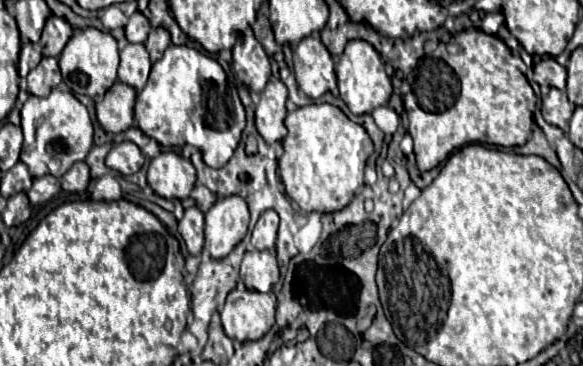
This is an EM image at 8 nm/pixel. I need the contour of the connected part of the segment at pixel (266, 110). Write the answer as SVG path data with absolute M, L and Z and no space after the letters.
M272 78L260 94L260 102L256 106L256 128L268 144L280 142L288 132L284 126L286 100L288 90L278 78Z

